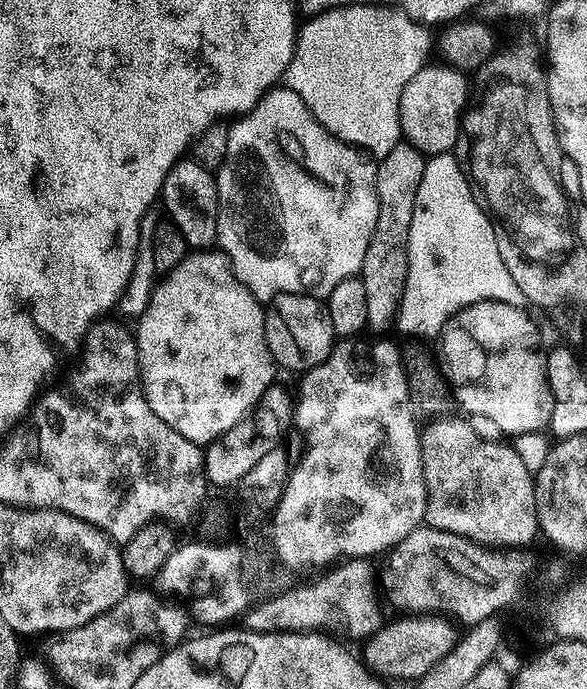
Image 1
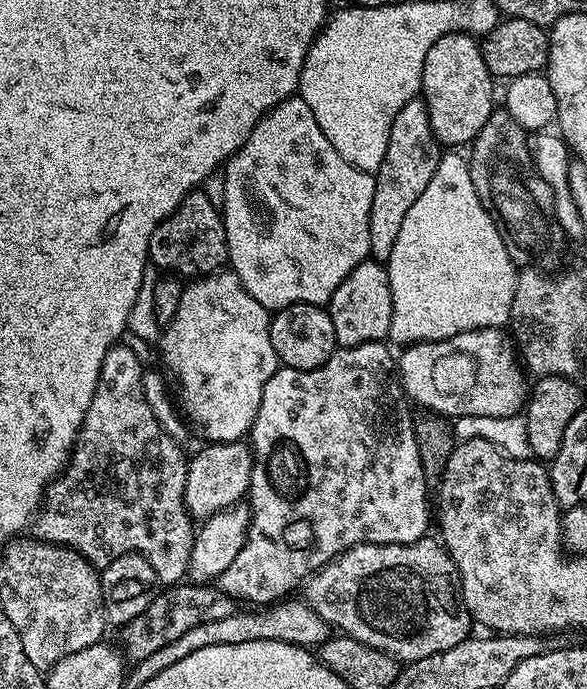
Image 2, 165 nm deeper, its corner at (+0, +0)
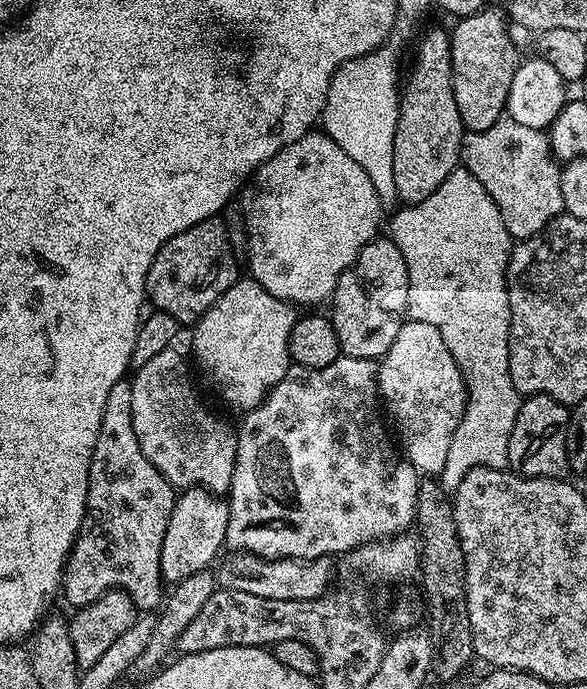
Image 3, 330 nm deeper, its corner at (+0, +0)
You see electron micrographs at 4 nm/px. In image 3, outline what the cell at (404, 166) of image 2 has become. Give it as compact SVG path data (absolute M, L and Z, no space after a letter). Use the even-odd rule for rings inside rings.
M400 100L398 126L394 134L394 186L397 197L405 205L421 204L442 182L446 182L446 174L450 174L461 163L460 142L465 136L466 129L460 115L458 104L454 100Z

